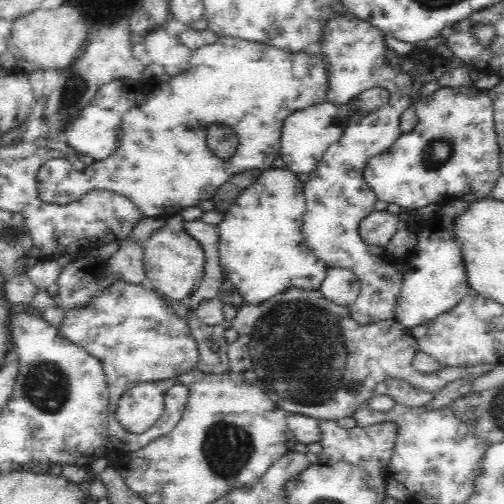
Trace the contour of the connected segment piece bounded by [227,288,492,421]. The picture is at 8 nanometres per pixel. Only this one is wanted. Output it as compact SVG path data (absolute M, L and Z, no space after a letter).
M291 288L262 304L243 305L238 309L232 328L238 331L239 338L229 346L227 353L231 372L241 375L248 385L262 390L288 415L298 414L318 420L334 421L352 416L372 398L376 384L384 380L402 380L418 392L436 394L454 382L482 378L492 368L481 365L448 367L430 375L422 375L416 372L411 363L416 354L416 340L410 330L400 327L394 320L358 325L350 319L348 308L326 300L321 291L306 292L300 288Z

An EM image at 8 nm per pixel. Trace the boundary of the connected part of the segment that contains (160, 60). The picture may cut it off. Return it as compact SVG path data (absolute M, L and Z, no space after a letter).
M166 26L152 30L143 42L146 54L154 64L160 64L164 68L164 75L178 76L188 68L191 50L182 45L178 37L168 35Z

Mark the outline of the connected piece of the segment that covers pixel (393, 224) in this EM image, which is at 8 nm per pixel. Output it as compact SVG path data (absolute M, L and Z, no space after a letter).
M374 211L368 218L362 220L359 226L359 233L366 244L375 248L384 248L392 236L398 232L398 215L385 211Z

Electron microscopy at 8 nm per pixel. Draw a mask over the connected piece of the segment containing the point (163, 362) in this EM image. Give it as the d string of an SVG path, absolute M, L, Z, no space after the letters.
M116 279L84 308L65 310L59 331L72 344L78 344L90 356L100 360L109 391L108 432L112 447L121 454L136 453L153 440L178 426L186 408L189 391L182 385L174 386L166 395L163 416L146 431L134 434L126 431L116 415L122 396L136 386L179 378L193 372L199 360L199 343L192 337L191 328L158 292L147 284L132 284Z

